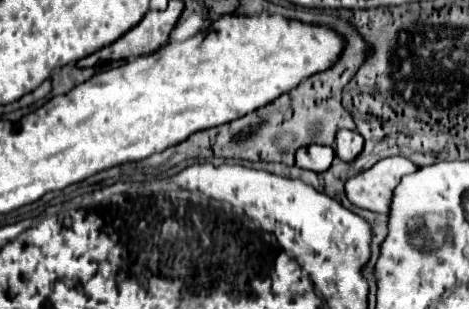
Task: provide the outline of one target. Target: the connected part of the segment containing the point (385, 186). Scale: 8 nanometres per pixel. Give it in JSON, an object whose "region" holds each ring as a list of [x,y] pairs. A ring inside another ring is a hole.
{"region":[[[385,157],[377,161],[373,167],[357,173],[355,177],[345,181],[345,195],[347,199],[361,207],[375,213],[389,211],[389,199],[395,185],[401,181],[403,175],[417,171],[417,167],[405,157]]]}

